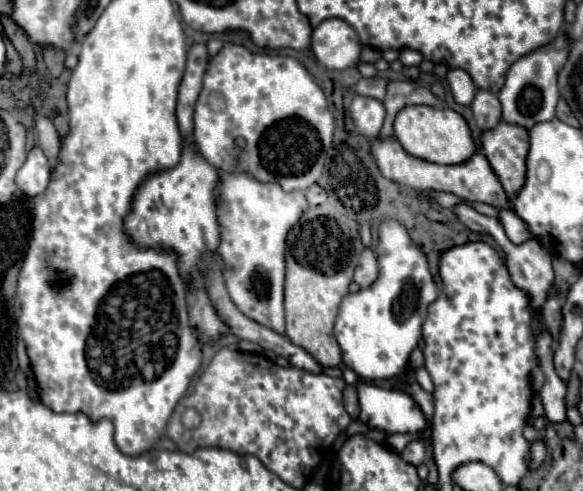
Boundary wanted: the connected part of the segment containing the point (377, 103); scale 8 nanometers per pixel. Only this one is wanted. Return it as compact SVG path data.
M357 94L353 98L351 104L351 118L357 126L357 130L365 136L365 138L375 138L383 126L385 120L385 106L381 100L369 98L369 96L361 96Z

